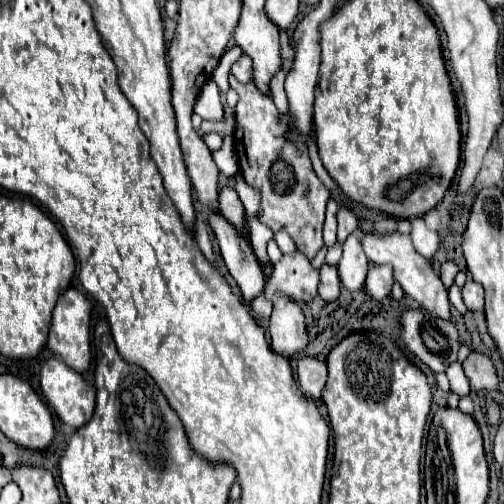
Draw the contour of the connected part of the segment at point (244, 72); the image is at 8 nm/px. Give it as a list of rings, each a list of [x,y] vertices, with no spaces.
[[[242,55],[230,69],[230,73],[238,79],[238,81],[250,81],[252,79],[252,59],[248,55]]]

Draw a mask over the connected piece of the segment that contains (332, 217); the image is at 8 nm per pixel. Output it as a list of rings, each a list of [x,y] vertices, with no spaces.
[[[330,198],[324,221],[324,243],[326,243],[326,247],[332,247],[336,243],[336,211],[338,211],[338,203]]]

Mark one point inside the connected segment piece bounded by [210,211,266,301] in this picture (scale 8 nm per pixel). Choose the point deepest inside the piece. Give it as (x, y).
(236, 251)

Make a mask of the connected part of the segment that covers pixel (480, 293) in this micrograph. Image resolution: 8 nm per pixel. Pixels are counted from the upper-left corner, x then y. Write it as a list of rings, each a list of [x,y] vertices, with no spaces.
[[[468,277],[468,281],[462,287],[462,297],[464,297],[464,303],[470,311],[482,311],[484,309],[484,289],[474,279]]]

